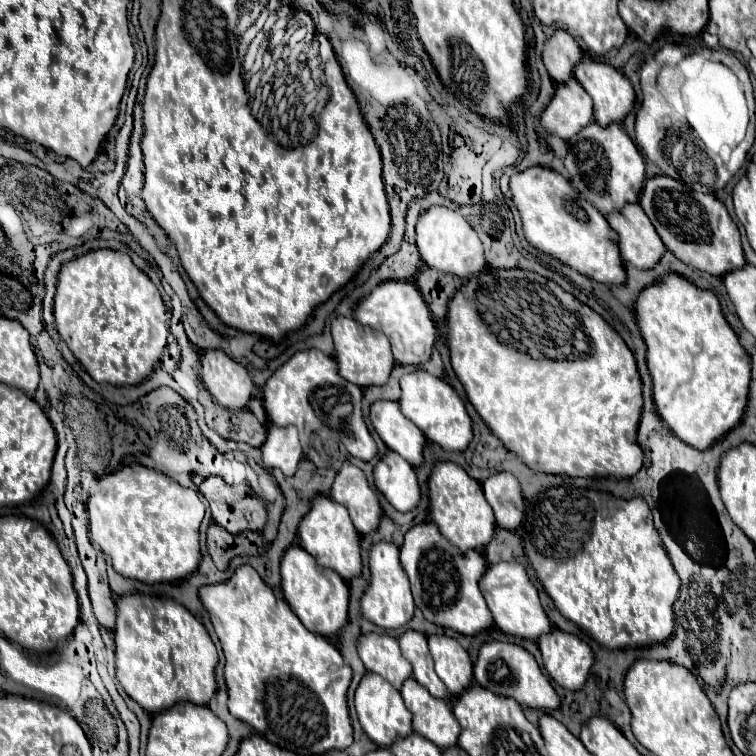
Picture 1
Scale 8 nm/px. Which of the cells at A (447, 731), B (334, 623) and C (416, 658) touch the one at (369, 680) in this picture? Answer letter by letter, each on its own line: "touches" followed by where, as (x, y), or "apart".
A: touches (407, 709)
B: apart
C: apart

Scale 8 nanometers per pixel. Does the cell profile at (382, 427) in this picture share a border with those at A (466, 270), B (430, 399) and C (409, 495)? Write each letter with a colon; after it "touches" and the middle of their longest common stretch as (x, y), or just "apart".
A: apart
B: touches (412, 421)
C: touches (402, 457)

